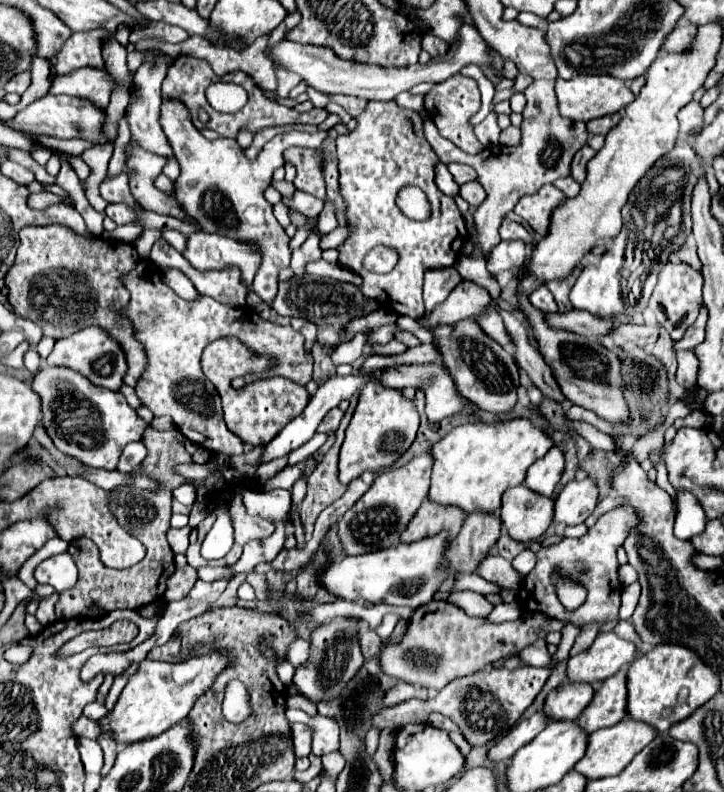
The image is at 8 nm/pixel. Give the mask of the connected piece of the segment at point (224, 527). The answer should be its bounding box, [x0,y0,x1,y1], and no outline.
[201,510,233,560]

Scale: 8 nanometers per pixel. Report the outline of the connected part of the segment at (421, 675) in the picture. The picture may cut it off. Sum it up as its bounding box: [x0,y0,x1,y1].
[379,600,566,694]

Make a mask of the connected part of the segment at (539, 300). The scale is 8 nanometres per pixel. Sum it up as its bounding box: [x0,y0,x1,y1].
[529,286,557,312]

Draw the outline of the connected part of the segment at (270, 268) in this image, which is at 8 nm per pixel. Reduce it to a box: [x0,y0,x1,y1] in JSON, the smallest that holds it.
[161,102,329,302]

